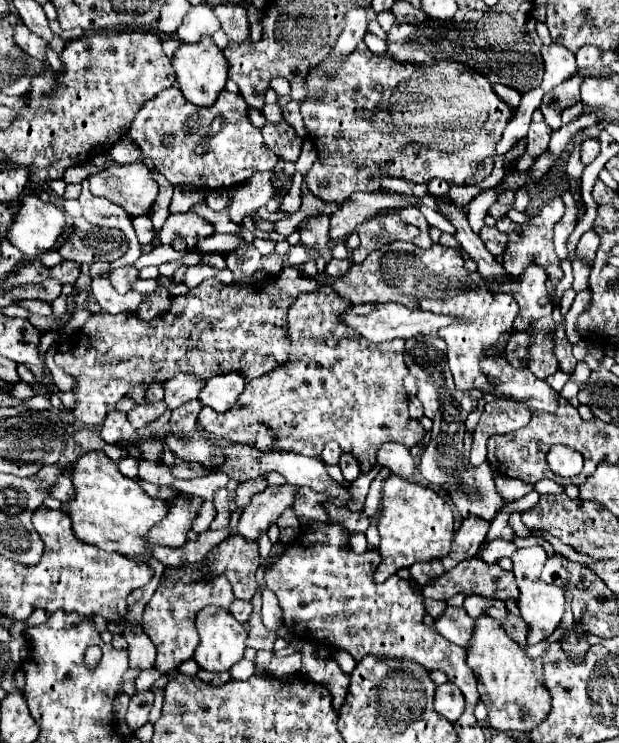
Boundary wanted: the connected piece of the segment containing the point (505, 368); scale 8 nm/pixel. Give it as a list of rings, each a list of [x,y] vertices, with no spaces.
[[[486,358],[482,360],[482,370],[498,382],[496,394],[524,400],[532,410],[556,412],[558,408],[558,392],[544,380],[538,380],[528,368],[514,368],[506,362],[506,358]]]

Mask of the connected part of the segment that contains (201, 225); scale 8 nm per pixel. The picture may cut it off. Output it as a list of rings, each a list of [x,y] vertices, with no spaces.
[[[188,212],[188,214],[172,214],[164,228],[154,234],[154,238],[160,244],[172,244],[176,240],[184,240],[188,248],[192,248],[200,238],[206,238],[214,234],[214,228],[210,222],[206,222],[202,216]]]

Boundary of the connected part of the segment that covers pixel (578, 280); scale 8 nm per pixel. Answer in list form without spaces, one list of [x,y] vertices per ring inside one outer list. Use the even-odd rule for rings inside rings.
[[[576,258],[576,260],[572,262],[572,268],[574,268],[574,284],[572,284],[572,288],[574,288],[576,292],[586,290],[586,288],[588,288],[588,276],[590,276],[588,266],[586,266],[580,258]]]

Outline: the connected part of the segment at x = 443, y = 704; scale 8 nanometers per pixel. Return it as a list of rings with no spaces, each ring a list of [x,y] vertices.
[[[450,682],[438,686],[434,692],[434,710],[446,720],[456,722],[464,710],[462,692],[456,686],[450,686]]]

